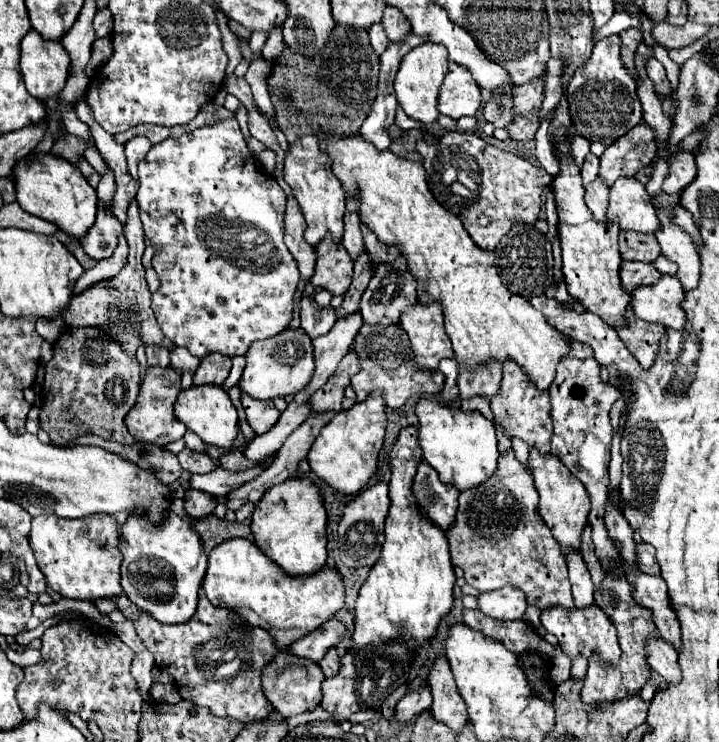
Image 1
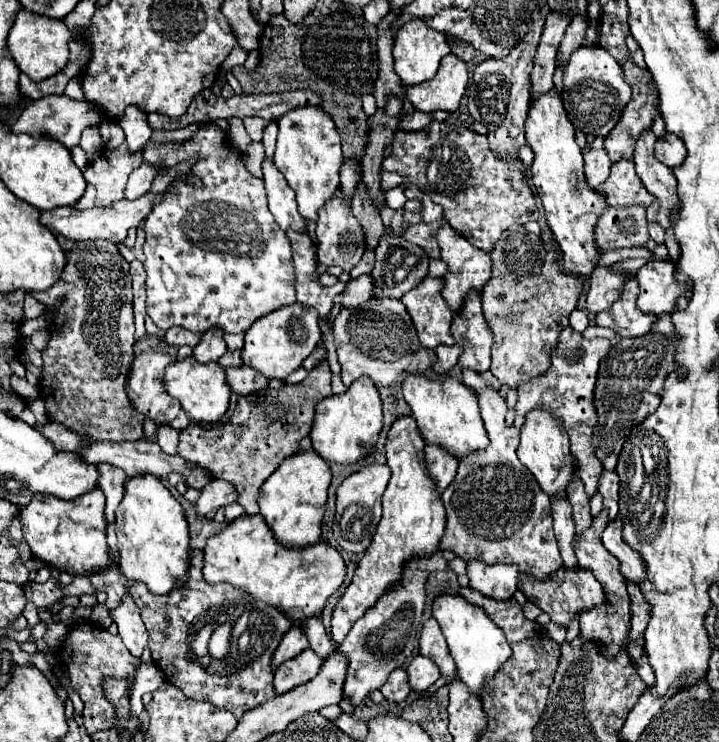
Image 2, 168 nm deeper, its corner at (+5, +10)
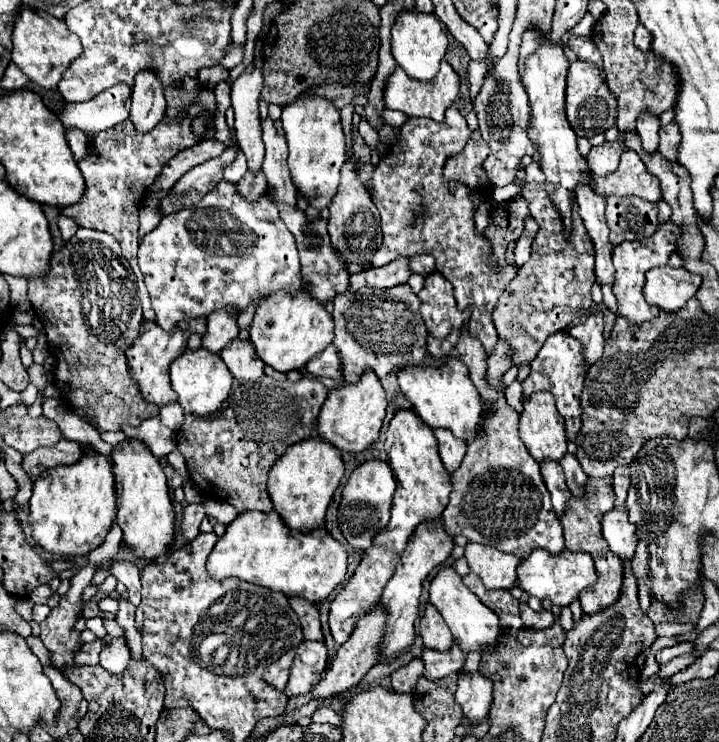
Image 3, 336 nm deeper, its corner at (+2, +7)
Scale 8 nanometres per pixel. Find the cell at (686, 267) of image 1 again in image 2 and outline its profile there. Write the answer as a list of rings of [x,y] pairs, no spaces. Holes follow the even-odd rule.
[[[648,129],[638,137],[638,145],[634,149],[634,163],[636,163],[636,173],[640,175],[644,187],[656,197],[654,203],[648,207],[648,221],[658,221],[662,227],[670,225],[668,213],[674,207],[674,173],[662,165],[654,157],[654,143],[656,135]]]

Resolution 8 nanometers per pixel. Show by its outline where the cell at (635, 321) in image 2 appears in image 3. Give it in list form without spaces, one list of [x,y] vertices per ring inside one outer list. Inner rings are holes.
[[[665,222],[657,228],[657,232],[649,238],[643,240],[633,240],[633,242],[625,242],[619,244],[617,248],[613,248],[613,264],[615,264],[615,284],[613,284],[613,294],[617,298],[617,316],[623,316],[629,320],[629,324],[637,324],[641,326],[643,322],[649,322],[653,318],[659,316],[659,310],[649,306],[643,298],[643,282],[645,282],[645,272],[649,268],[655,266],[663,266],[669,260],[669,254],[675,252],[677,248],[677,236],[681,234],[681,230],[671,224]]]

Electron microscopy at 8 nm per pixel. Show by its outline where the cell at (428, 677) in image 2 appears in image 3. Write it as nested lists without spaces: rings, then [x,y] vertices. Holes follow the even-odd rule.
[[[453,644],[453,652],[433,652],[433,650],[423,650],[423,664],[425,664],[425,678],[427,680],[441,680],[453,672],[459,672],[463,662],[465,662],[465,652]]]

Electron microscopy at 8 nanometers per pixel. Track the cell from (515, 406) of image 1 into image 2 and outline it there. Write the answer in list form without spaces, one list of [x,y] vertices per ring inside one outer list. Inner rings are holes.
[[[548,227],[542,231],[540,239],[546,249],[546,257],[538,275],[492,277],[486,283],[486,289],[482,289],[484,317],[494,333],[490,371],[500,383],[512,389],[520,381],[528,381],[546,373],[546,369],[550,367],[550,349],[558,341],[562,327],[568,325],[568,315],[576,309],[586,281],[586,277],[574,277],[560,269],[554,235]]]

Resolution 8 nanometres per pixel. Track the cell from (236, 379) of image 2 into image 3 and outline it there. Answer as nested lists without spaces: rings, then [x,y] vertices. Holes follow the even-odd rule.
[[[237,338],[237,344],[231,344],[231,348],[225,348],[225,352],[221,352],[221,358],[235,380],[241,380],[241,382],[261,380],[265,374],[263,372],[265,364],[261,364],[261,358],[257,358],[257,354],[253,352],[253,346],[247,342],[241,342],[239,338]]]

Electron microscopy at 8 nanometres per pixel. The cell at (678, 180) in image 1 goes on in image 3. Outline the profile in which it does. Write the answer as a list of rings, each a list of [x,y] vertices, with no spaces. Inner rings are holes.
[[[667,124],[661,128],[661,142],[659,142],[659,154],[669,160],[675,162],[677,160],[677,144],[681,142],[681,134],[677,132],[677,124]]]

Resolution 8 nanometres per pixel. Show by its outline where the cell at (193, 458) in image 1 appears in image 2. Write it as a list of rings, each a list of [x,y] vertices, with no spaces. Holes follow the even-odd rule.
[[[322,363],[312,369],[302,383],[284,385],[280,391],[268,387],[262,393],[238,397],[238,405],[224,425],[190,423],[184,431],[180,431],[180,455],[186,461],[206,469],[212,477],[232,483],[238,491],[236,503],[240,503],[248,515],[256,515],[260,485],[286,457],[298,453],[300,441],[312,429],[316,405],[332,395],[330,377],[332,371],[328,363]]]

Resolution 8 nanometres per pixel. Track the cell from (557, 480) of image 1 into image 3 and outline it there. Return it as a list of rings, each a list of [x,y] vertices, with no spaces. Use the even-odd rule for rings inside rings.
[[[535,392],[525,404],[519,422],[519,438],[535,462],[559,462],[567,454],[565,418],[557,412],[549,392]]]

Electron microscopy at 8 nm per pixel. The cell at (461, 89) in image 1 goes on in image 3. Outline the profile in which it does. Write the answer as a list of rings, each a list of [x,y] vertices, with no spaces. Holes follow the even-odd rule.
[[[441,62],[441,70],[439,74],[429,80],[429,82],[417,82],[417,80],[411,80],[401,68],[397,68],[391,78],[387,80],[387,86],[385,86],[385,106],[389,110],[399,110],[399,112],[405,112],[409,116],[425,116],[425,118],[433,118],[433,120],[443,120],[443,114],[445,110],[455,102],[455,98],[459,96],[459,74],[451,68],[449,62]]]

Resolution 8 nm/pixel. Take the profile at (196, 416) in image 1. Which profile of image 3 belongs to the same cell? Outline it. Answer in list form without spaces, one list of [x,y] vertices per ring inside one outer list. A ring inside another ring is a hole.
[[[205,348],[199,350],[187,350],[183,356],[173,360],[171,368],[171,388],[179,394],[179,404],[185,410],[185,414],[195,414],[195,416],[209,416],[215,414],[221,404],[227,400],[233,376],[225,368],[225,362],[221,356],[213,356],[211,352],[205,352]]]

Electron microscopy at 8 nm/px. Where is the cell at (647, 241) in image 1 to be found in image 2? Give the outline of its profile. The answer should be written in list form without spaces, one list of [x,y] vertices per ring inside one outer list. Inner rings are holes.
[[[606,205],[606,213],[598,217],[596,235],[600,249],[642,247],[650,239],[648,223],[646,223],[646,207]]]

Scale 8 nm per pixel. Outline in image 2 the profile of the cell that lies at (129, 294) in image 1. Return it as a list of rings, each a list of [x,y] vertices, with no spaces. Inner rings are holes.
[[[144,161],[136,171],[132,171],[132,175],[128,179],[128,185],[124,191],[126,199],[138,199],[140,195],[148,193],[156,175],[158,175],[158,169],[154,169],[154,165],[146,165],[146,161]]]

